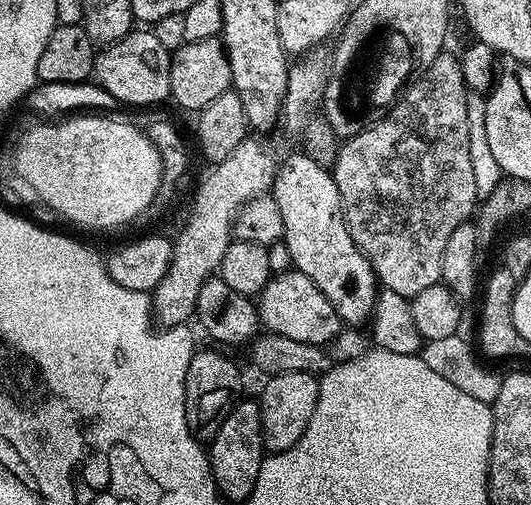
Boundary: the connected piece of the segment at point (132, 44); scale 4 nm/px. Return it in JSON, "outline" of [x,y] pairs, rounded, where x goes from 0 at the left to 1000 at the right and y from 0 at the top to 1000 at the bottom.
{"outline":[[[247,57],[226,81],[194,91],[177,113],[175,162],[196,174],[224,206],[247,204],[252,212],[275,212],[281,204],[305,204],[320,196],[320,111],[324,101],[301,89],[282,57]]]}

